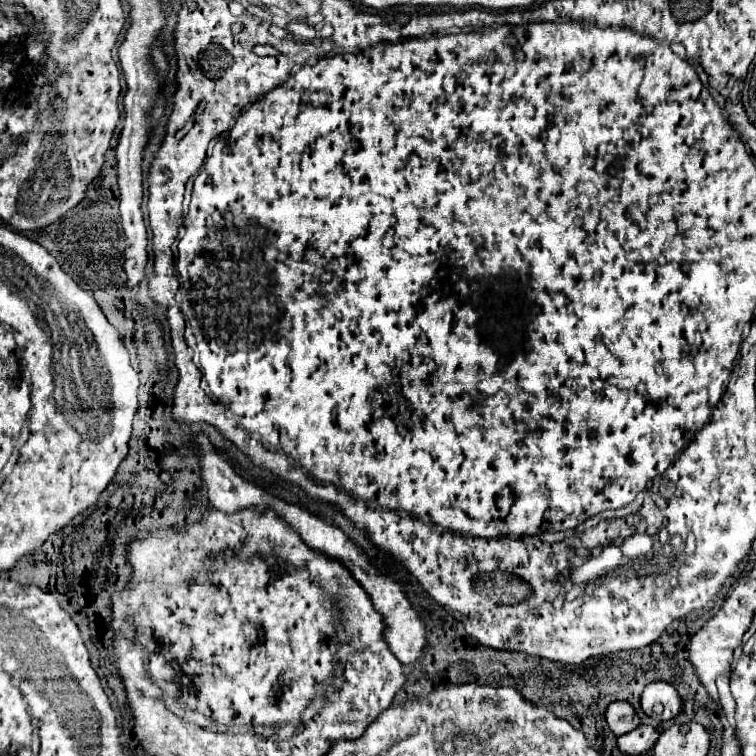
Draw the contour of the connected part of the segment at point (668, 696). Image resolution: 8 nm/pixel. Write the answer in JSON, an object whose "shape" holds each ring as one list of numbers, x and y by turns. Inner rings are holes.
{"shape":[[652,682,644,688,640,696,640,706,650,718,654,718,656,722,664,722,674,718,682,710,682,700,670,684]]}

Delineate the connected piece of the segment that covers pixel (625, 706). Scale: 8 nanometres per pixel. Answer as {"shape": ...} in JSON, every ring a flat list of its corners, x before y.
{"shape":[[612,702,606,710,606,722,610,726,610,730,616,734,616,736,622,736,630,730,634,730,634,708,628,704,628,702]]}

